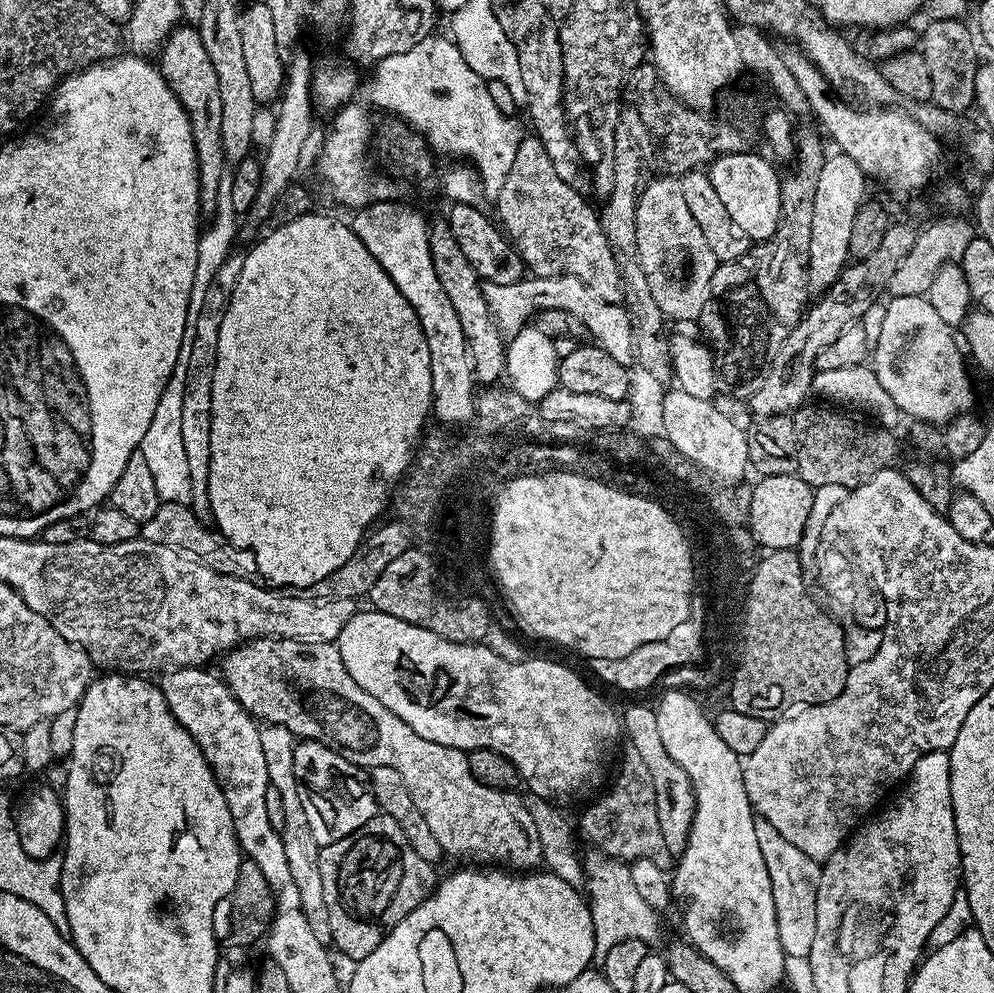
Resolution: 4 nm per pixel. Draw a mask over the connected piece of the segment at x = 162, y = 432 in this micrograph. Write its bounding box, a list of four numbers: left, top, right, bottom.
[138,366,192,505]

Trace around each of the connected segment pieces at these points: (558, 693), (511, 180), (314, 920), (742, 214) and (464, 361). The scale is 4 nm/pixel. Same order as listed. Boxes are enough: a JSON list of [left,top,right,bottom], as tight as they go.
[[338,610,622,802],[494,135,622,304],[260,724,332,946],[707,150,782,242],[400,290,476,424]]

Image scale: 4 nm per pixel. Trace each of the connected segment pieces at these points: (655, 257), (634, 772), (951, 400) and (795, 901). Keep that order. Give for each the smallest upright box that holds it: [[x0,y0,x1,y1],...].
[[637,174,718,322],[578,747,674,870],[874,296,976,426],[754,819,821,958]]

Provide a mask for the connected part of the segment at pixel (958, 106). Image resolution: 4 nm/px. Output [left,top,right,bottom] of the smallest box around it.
[918,19,978,114]

